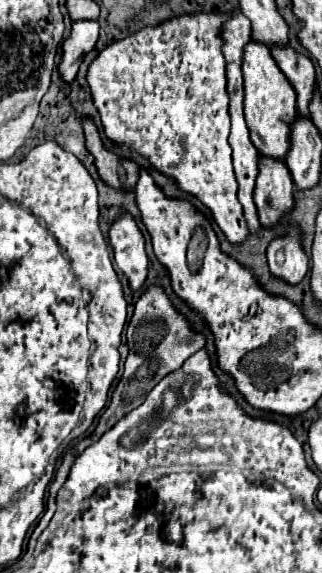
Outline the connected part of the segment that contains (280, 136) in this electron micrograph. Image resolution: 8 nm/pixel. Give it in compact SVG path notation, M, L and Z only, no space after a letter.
M250 42L244 48L244 112L250 130L250 140L258 148L260 156L284 160L290 150L290 128L298 118L296 110L296 92L292 92L286 76L276 68L274 58L260 44Z

